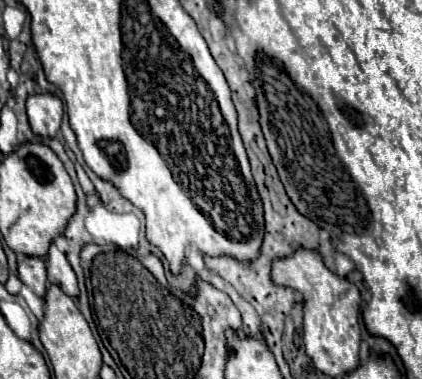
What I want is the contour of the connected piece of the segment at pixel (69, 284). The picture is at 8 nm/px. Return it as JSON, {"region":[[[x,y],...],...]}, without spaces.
{"region":[[[51,245],[51,249],[49,249],[47,275],[49,275],[49,283],[57,285],[65,295],[69,295],[69,297],[77,297],[79,295],[75,271],[71,269],[67,257],[57,249],[57,245]]]}

